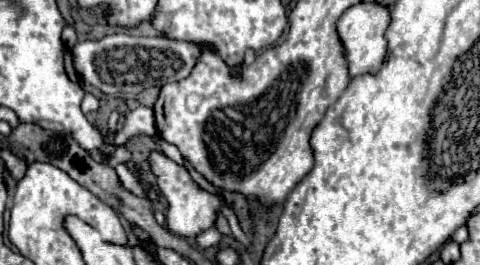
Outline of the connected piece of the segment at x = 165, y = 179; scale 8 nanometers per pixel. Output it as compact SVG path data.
M152 152L150 154L150 164L152 164L154 174L158 176L158 186L160 186L160 190L164 192L164 196L170 204L168 214L166 214L166 224L168 224L168 230L172 234L184 236L184 238L194 238L202 230L214 226L216 214L222 210L222 200L218 196L212 196L206 190L198 188L196 182L190 178L190 174L182 166L178 166L170 158L166 158L164 154Z

